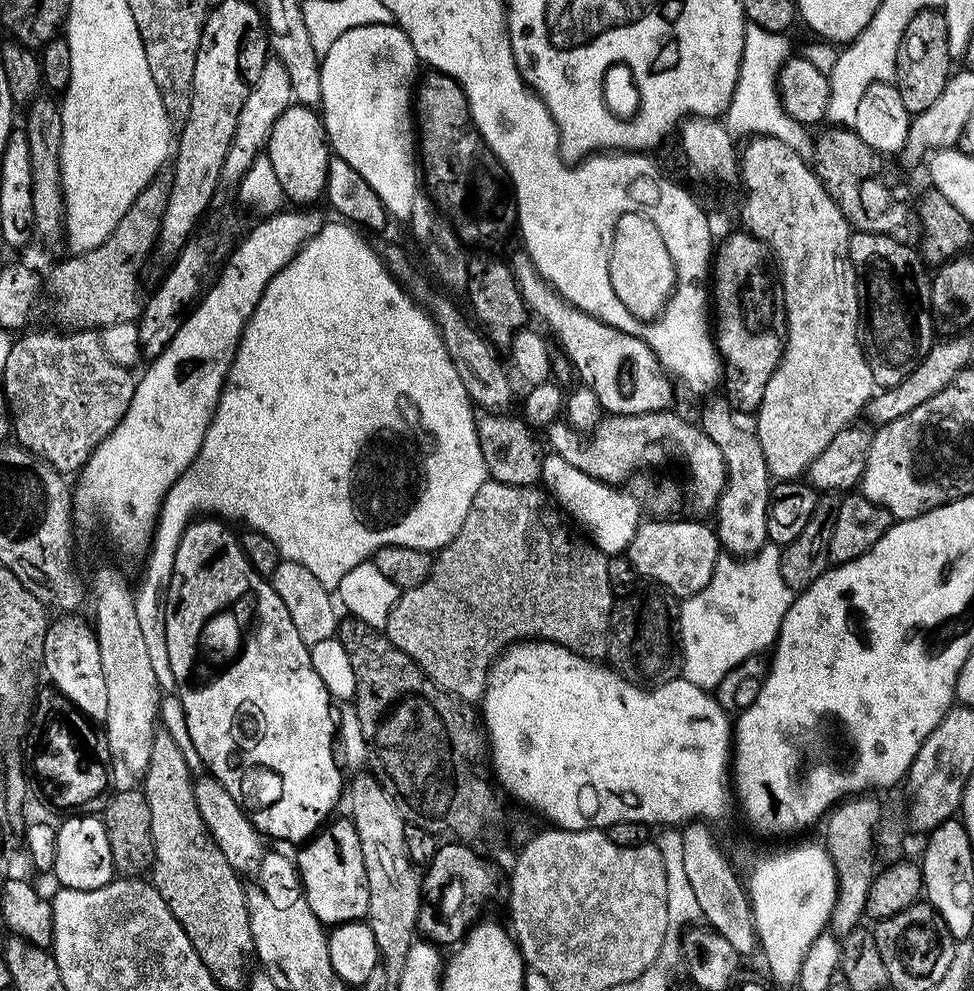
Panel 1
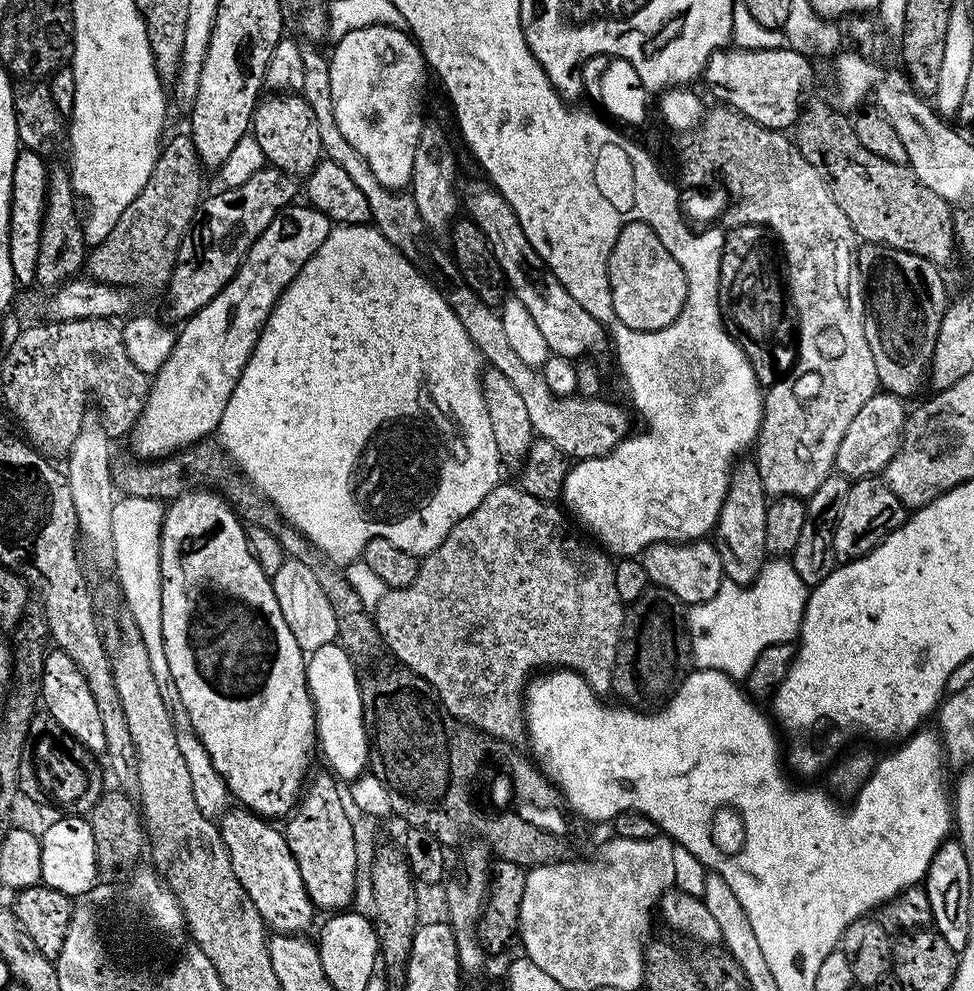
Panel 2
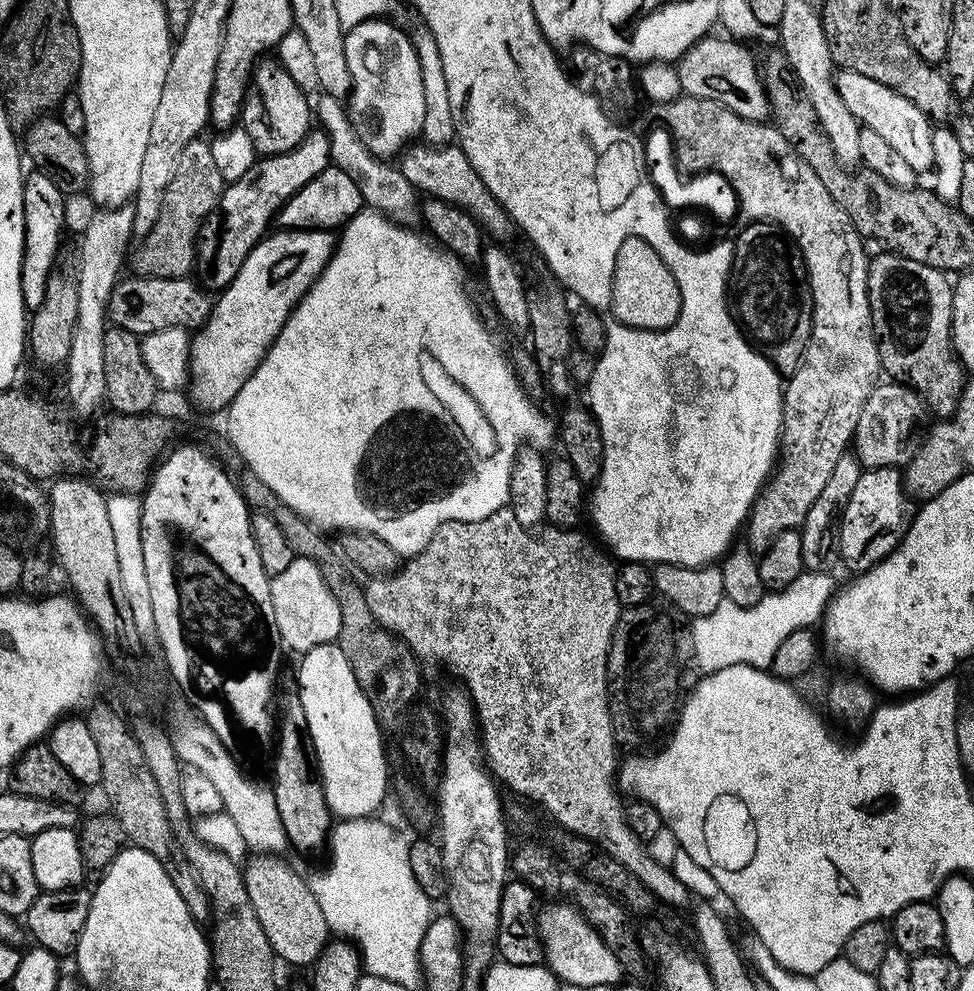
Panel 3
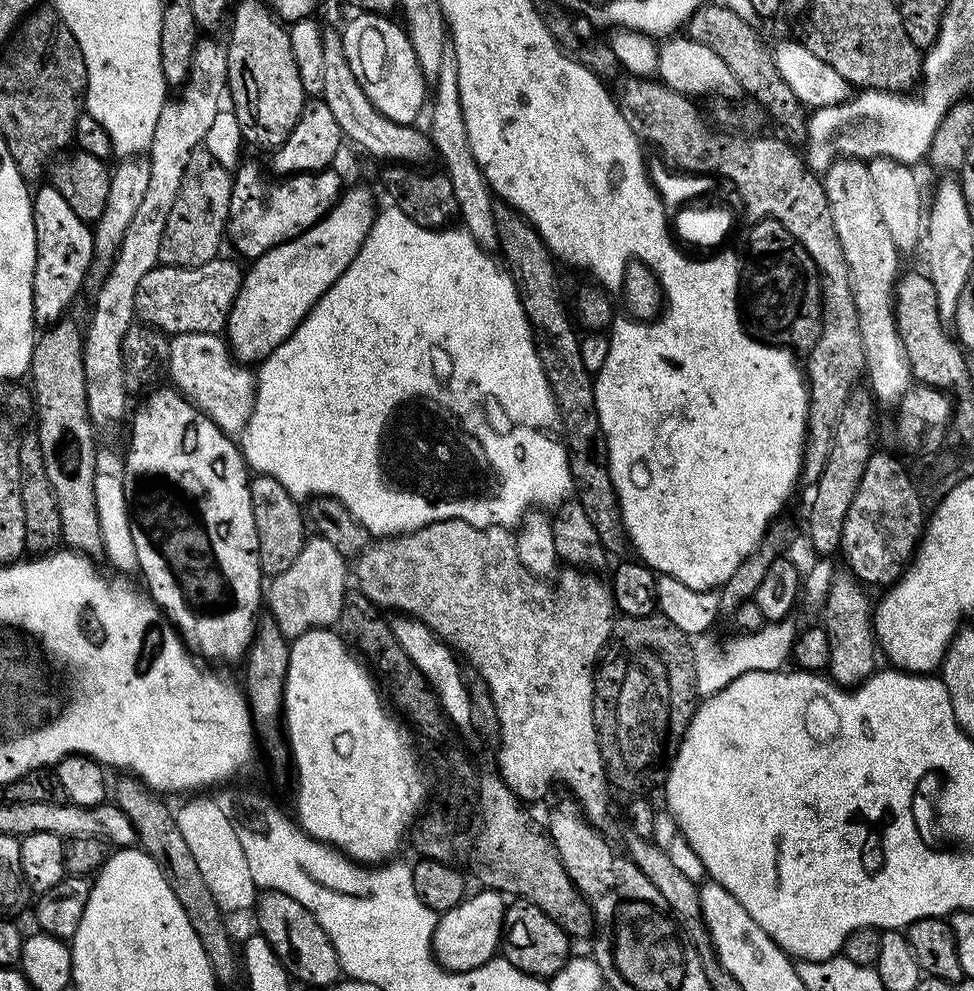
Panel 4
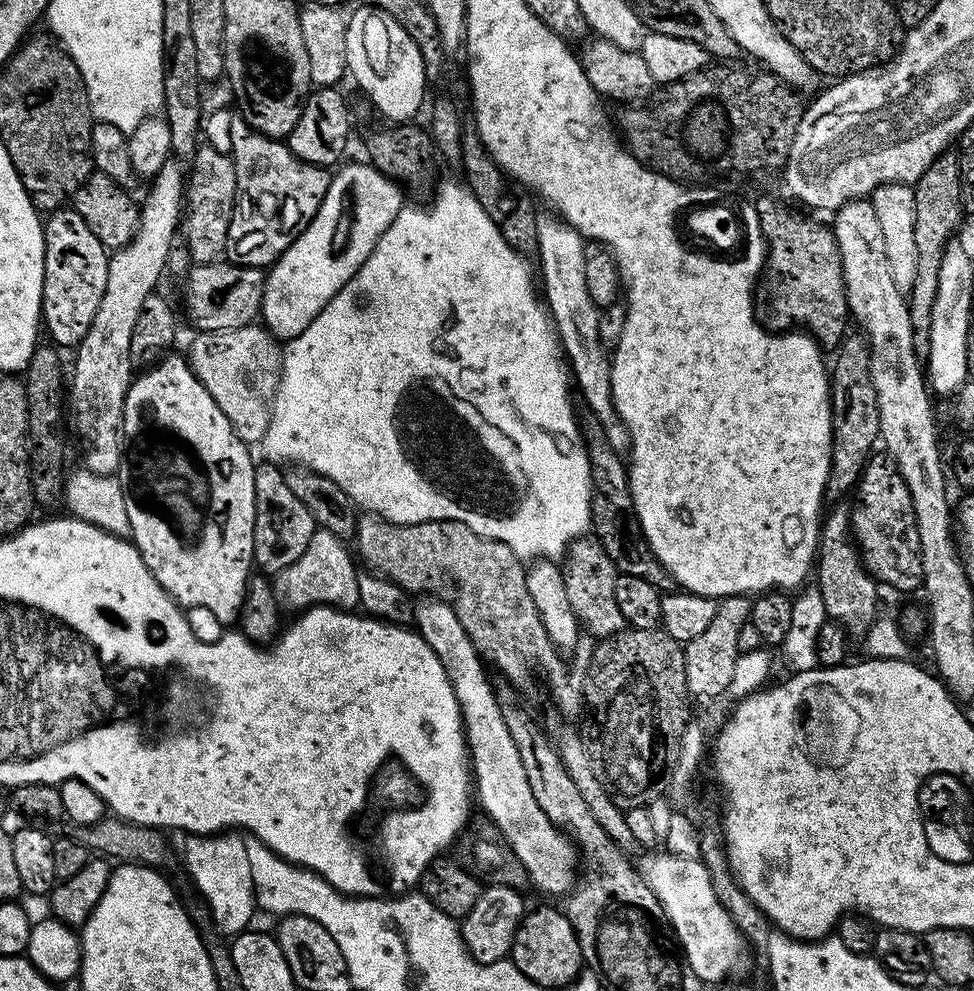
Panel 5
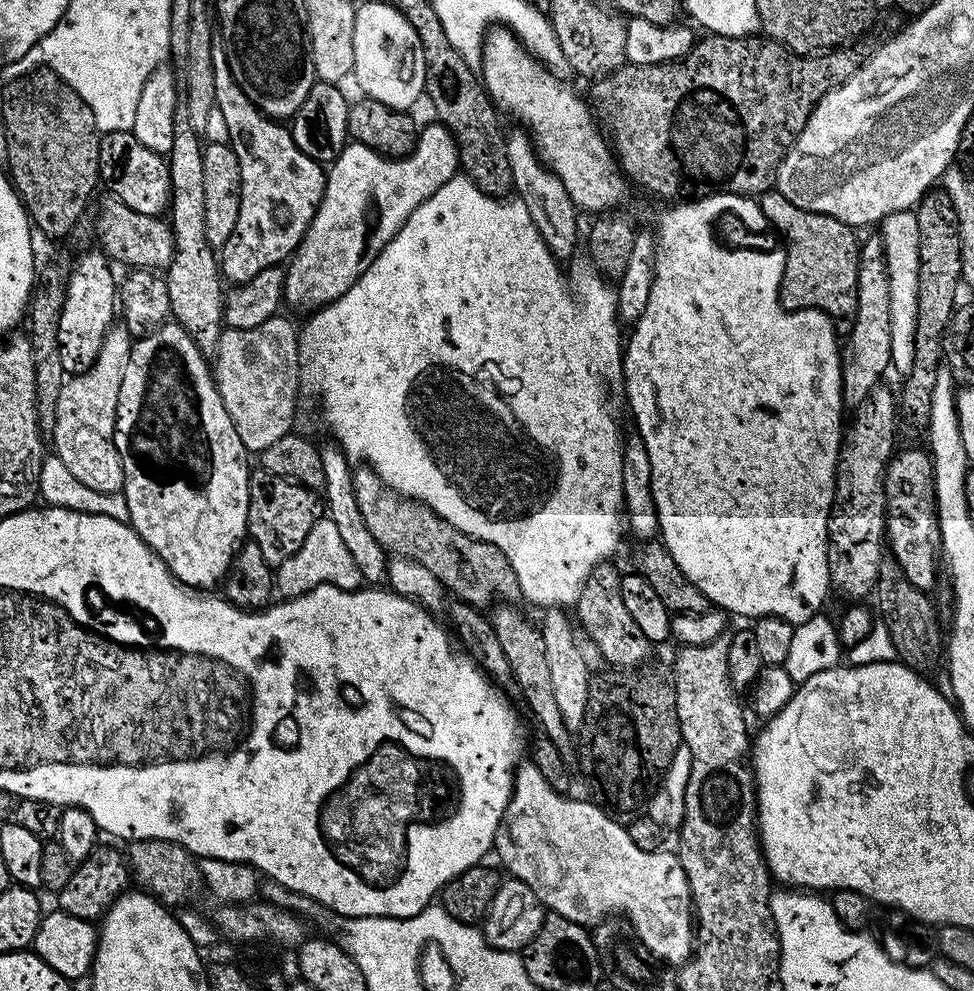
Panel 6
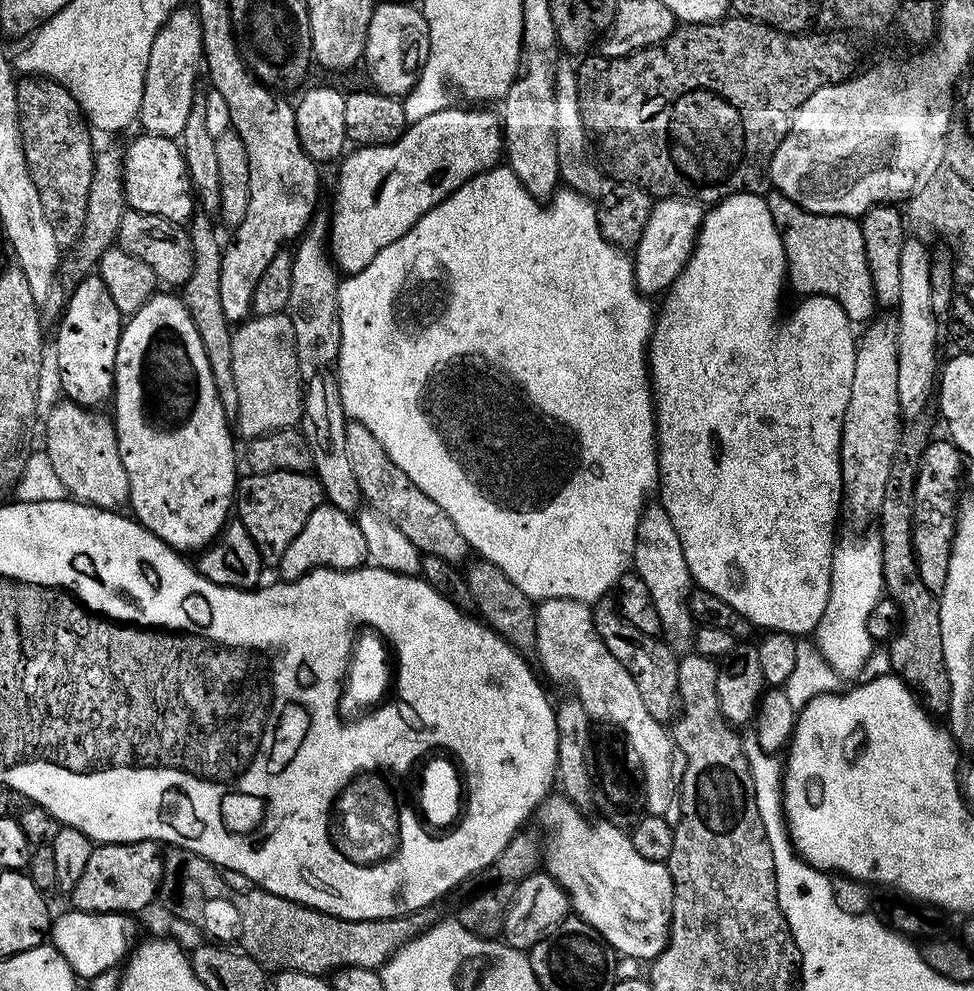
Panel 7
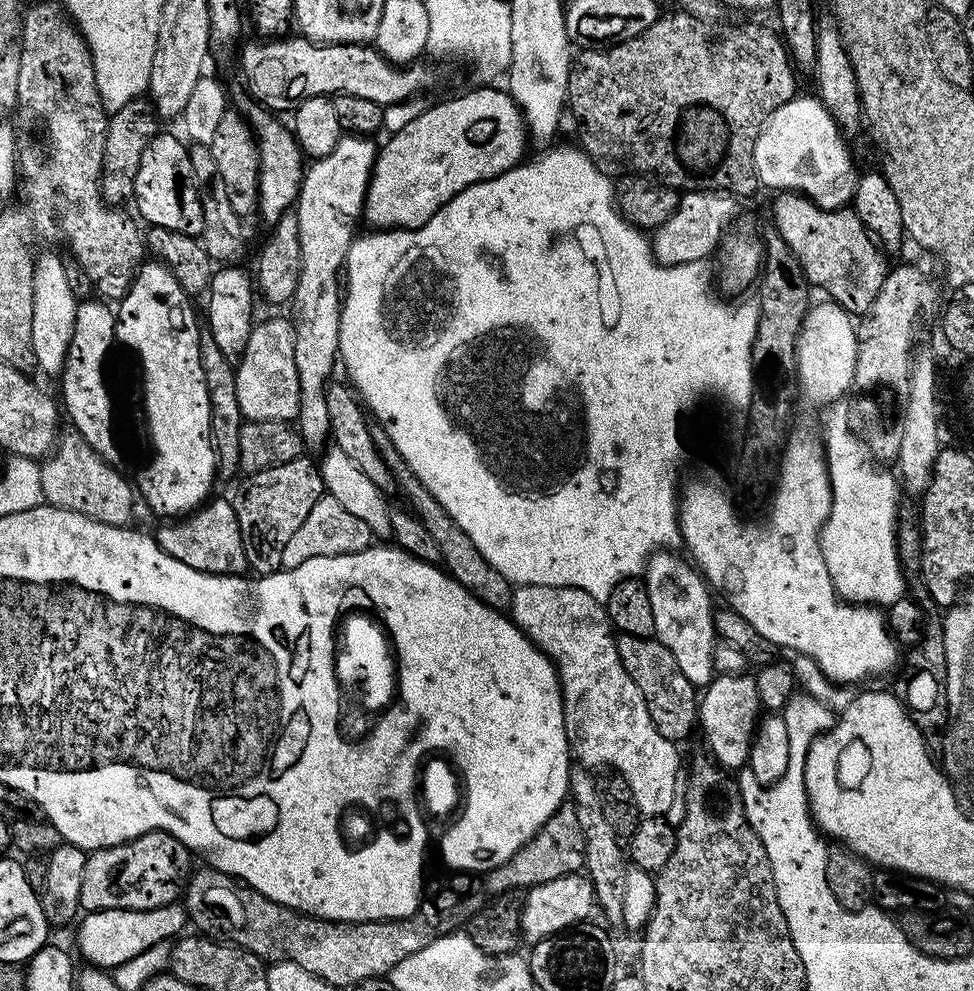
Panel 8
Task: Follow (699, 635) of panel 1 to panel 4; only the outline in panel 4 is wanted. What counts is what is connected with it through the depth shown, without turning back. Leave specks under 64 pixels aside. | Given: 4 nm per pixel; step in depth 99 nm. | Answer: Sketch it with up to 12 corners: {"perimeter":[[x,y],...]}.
{"perimeter":[[791,619],[740,632],[719,648],[695,645],[696,690],[720,692],[751,672],[789,663],[798,628]]}

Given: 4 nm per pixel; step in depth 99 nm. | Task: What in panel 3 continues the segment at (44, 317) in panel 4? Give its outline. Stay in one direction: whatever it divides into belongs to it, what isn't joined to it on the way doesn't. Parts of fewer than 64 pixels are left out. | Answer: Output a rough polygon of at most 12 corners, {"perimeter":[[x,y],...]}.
{"perimeter":[[24,177],[22,298],[35,310],[61,255],[66,194]]}

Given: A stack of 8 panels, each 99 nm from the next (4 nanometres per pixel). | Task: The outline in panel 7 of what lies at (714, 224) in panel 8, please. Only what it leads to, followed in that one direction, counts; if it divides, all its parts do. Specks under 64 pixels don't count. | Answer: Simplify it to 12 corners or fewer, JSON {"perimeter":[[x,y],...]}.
{"perimeter":[[653,203],[632,260],[645,296],[667,293],[696,245],[705,205]]}

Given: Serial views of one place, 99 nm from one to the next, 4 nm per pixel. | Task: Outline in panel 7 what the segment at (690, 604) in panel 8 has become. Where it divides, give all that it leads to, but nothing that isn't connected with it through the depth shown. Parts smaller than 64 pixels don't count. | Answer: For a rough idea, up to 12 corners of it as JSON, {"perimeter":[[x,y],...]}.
{"perimeter":[[663,506],[640,515],[631,567],[669,648],[694,644],[694,581]]}

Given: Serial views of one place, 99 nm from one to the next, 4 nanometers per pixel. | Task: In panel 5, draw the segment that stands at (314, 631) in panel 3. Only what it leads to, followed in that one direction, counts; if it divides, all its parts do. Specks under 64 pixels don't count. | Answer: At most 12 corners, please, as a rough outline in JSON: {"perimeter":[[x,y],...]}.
{"perimeter":[[317,530],[275,573],[285,609],[359,605],[358,564]]}

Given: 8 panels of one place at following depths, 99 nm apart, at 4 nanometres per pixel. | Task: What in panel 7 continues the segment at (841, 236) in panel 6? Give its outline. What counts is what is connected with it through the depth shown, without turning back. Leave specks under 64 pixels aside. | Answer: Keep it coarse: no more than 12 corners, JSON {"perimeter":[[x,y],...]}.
{"perimeter":[[766,199],[790,288],[877,315],[859,219]]}

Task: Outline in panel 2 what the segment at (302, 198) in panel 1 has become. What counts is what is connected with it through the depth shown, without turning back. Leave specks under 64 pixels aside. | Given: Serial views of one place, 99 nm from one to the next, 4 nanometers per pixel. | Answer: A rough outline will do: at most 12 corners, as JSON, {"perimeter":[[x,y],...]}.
{"perimeter":[[300,94],[265,95],[250,134],[264,159],[307,178],[324,156]]}

